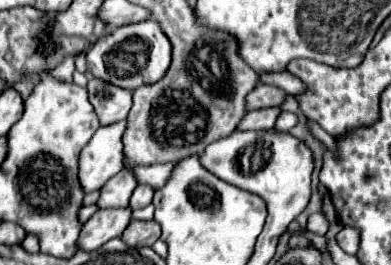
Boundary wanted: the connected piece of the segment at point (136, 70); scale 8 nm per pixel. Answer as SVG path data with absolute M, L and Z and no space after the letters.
M146 19L134 25L124 25L114 29L114 33L98 39L86 53L88 73L118 87L134 91L140 85L156 83L164 77L172 61L170 39L162 33L160 25L154 19Z

